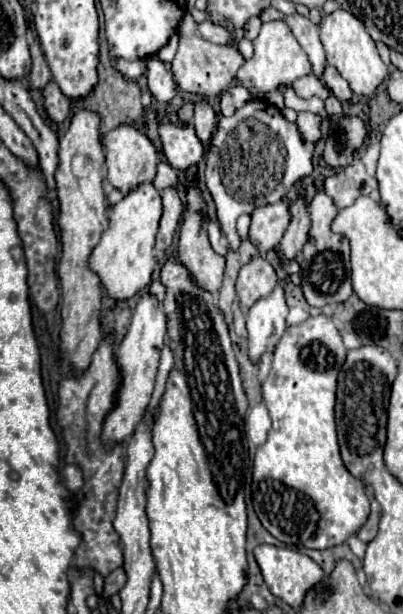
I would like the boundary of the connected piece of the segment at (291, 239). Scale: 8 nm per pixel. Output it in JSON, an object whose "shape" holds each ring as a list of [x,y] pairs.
{"shape":[[[298,197],[296,201],[290,203],[290,225],[278,245],[278,253],[282,259],[294,259],[298,251],[302,251],[304,243],[308,241],[308,227],[310,227],[310,219],[308,219],[308,205],[304,201],[304,197]]]}

